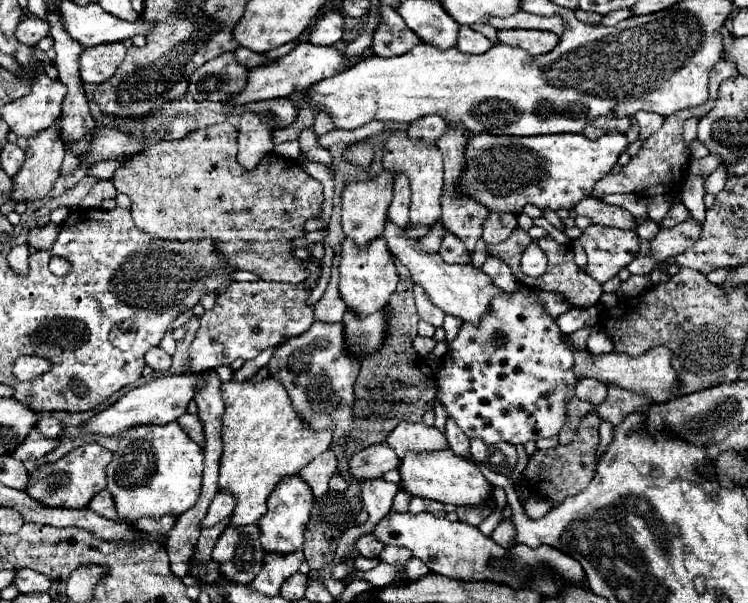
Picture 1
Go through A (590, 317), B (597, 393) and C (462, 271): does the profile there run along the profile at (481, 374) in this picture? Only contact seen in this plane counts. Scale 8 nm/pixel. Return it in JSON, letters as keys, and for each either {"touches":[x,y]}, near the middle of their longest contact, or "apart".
{"A":{"touches":[559,328]},"B":{"touches":[575,385]},"C":{"touches":[486,314]}}

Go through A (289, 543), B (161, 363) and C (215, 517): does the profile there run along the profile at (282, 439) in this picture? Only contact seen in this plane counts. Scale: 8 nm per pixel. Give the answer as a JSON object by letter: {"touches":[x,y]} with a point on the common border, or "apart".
{"A":{"touches":[271,492]},"B":"apart","C":{"touches":[232,499]}}

